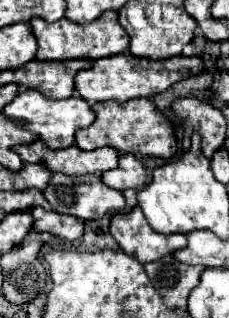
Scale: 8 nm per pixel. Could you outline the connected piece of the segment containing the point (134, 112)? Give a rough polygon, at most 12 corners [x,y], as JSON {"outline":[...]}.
{"outline":[[150,98],[92,104],[76,146],[138,158],[176,154],[170,122]]}

